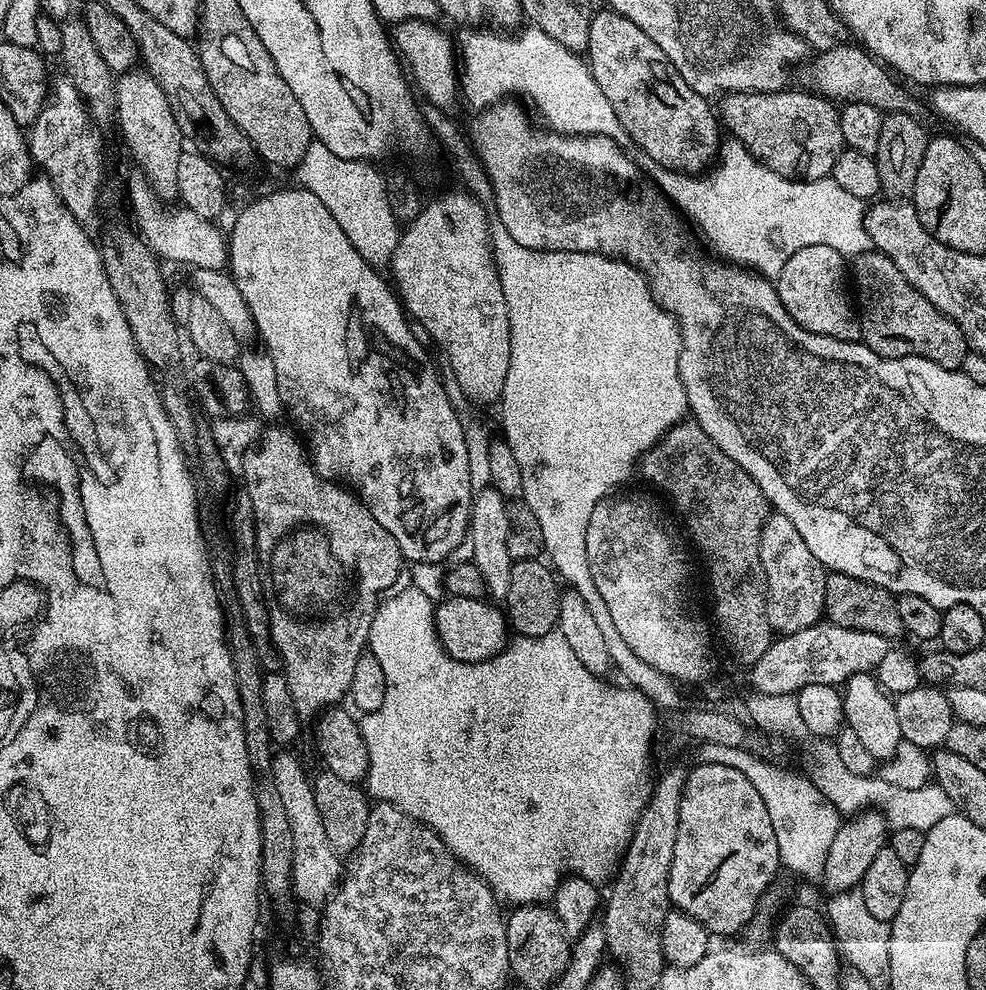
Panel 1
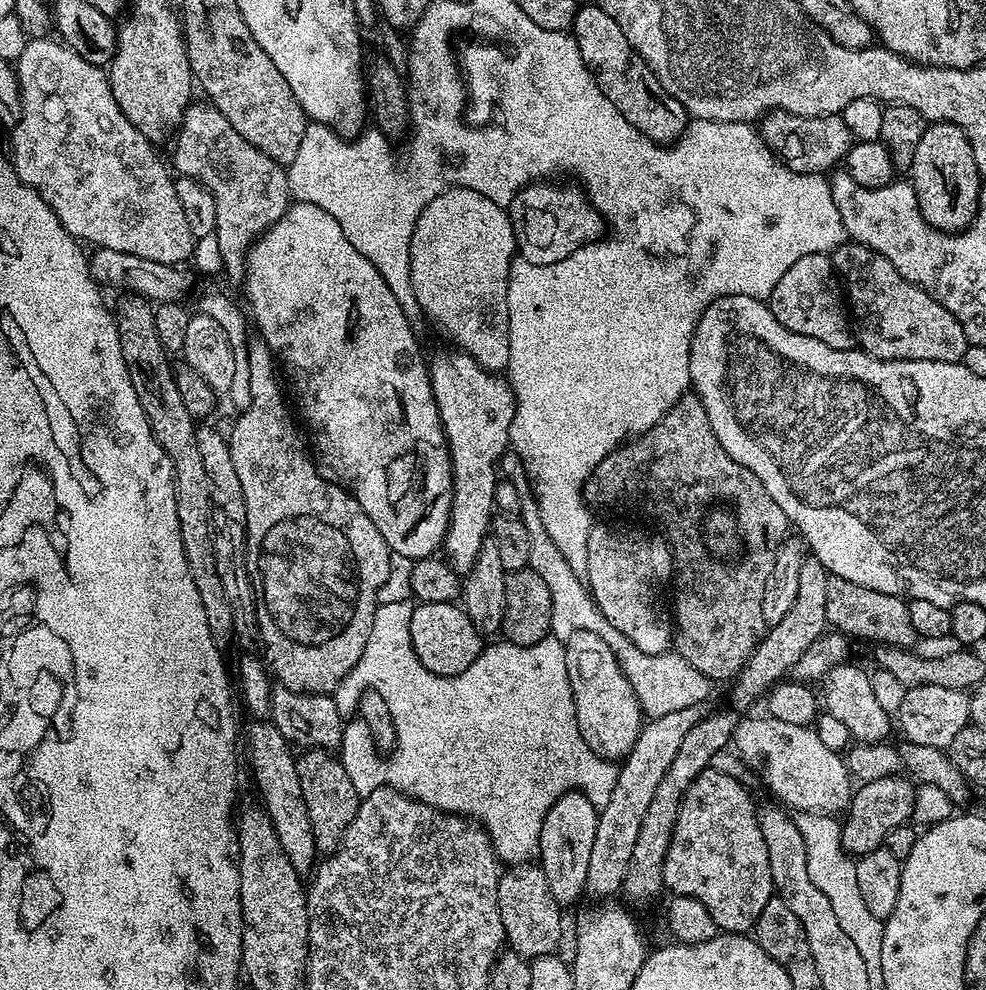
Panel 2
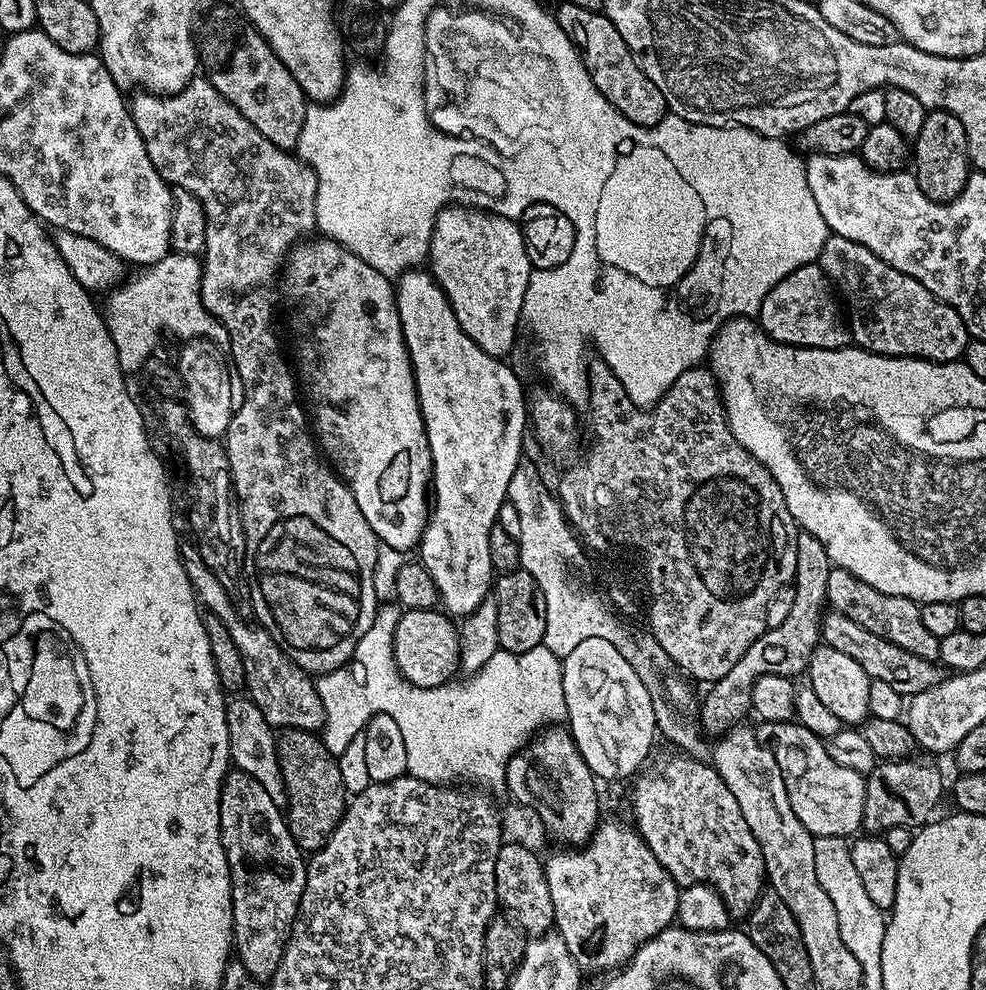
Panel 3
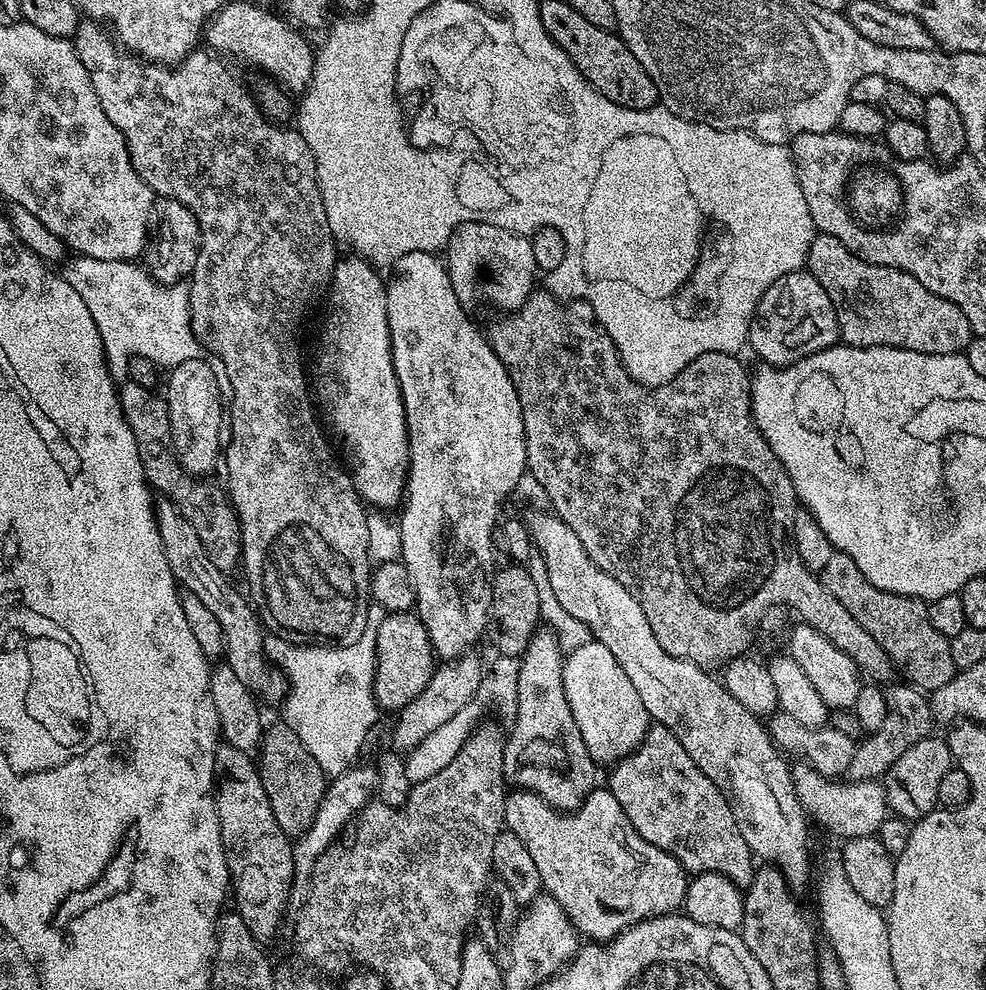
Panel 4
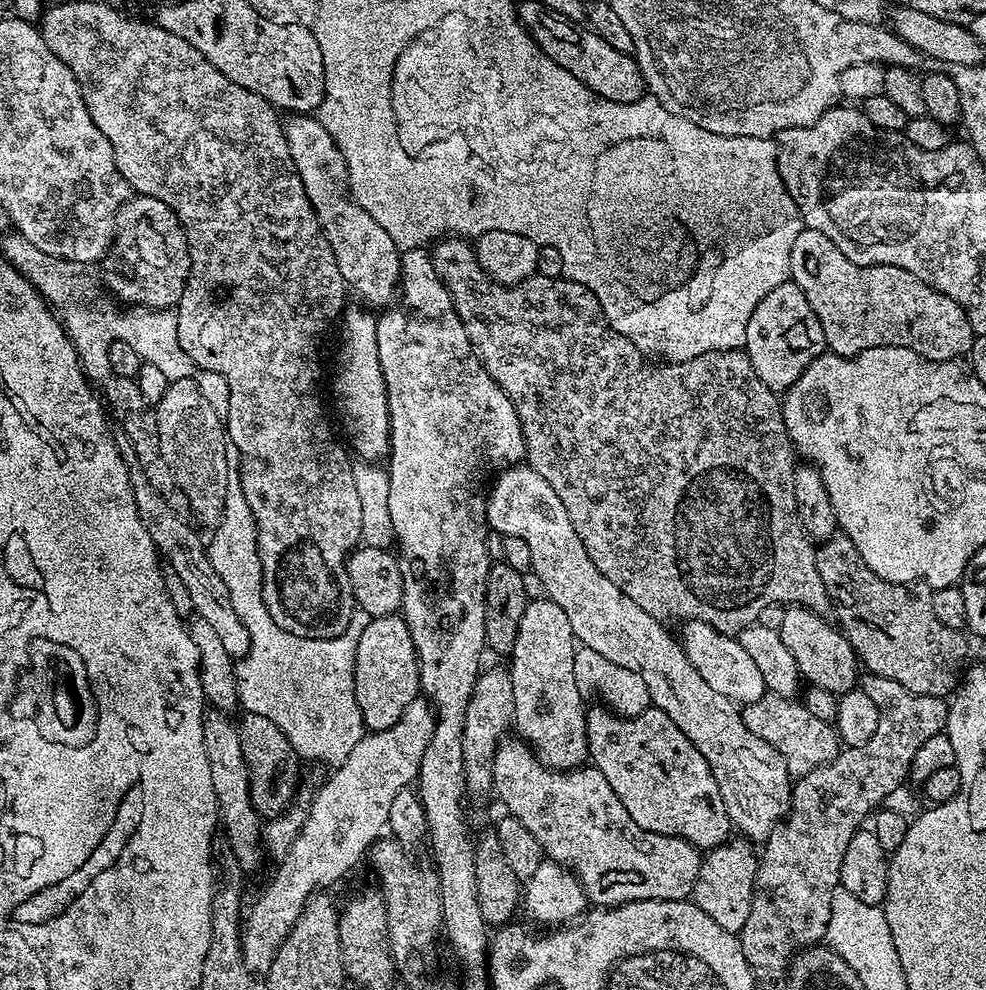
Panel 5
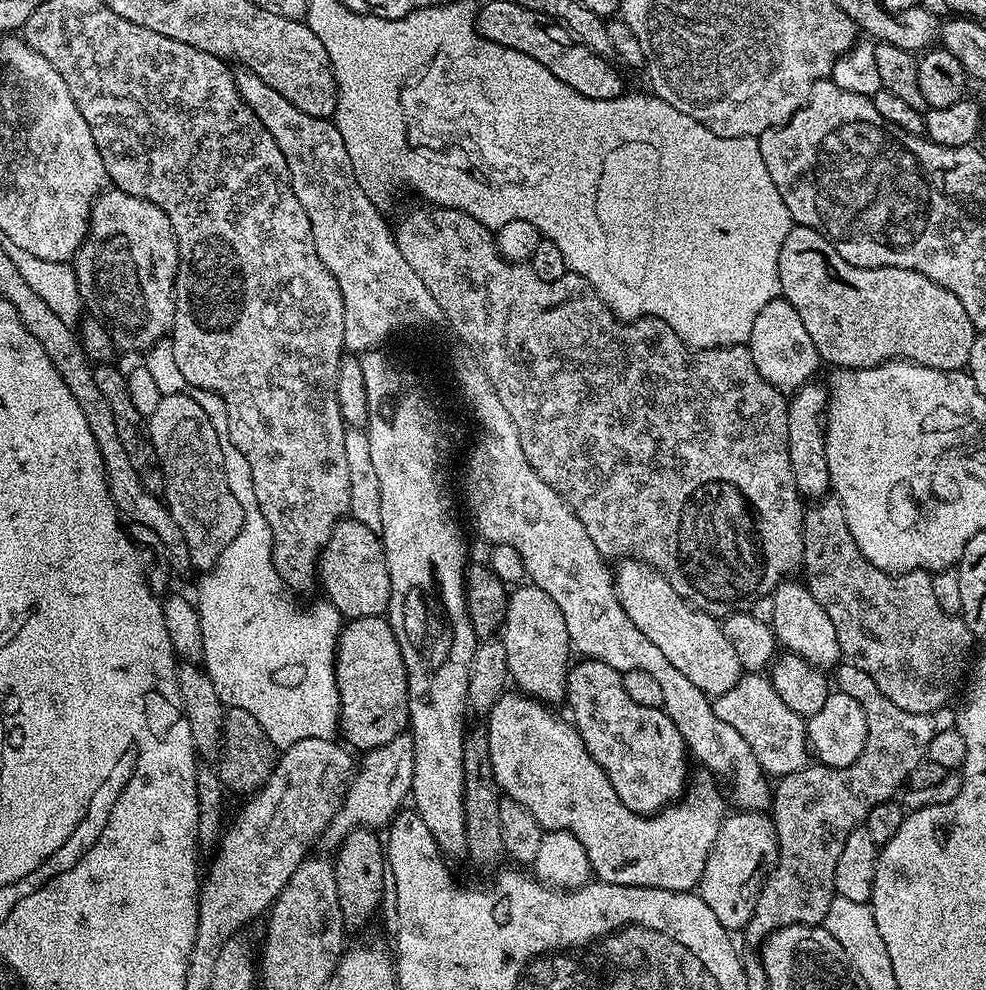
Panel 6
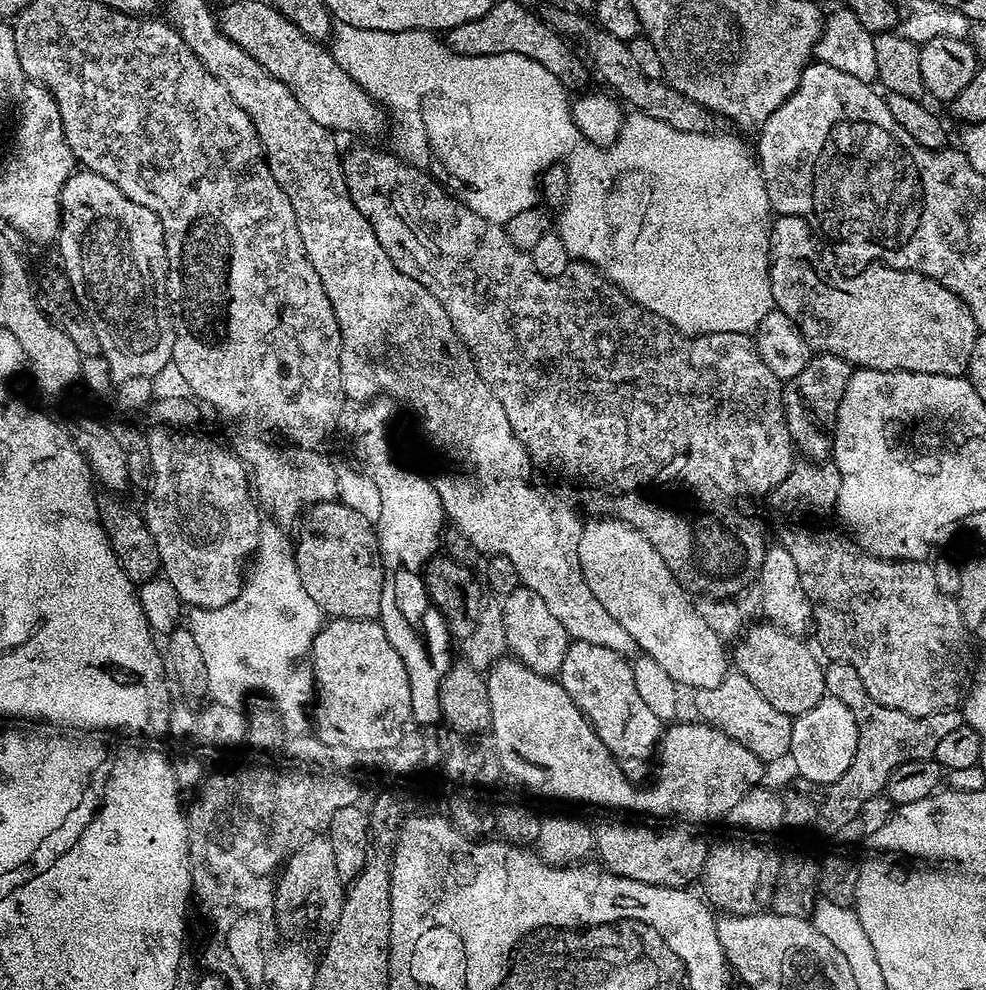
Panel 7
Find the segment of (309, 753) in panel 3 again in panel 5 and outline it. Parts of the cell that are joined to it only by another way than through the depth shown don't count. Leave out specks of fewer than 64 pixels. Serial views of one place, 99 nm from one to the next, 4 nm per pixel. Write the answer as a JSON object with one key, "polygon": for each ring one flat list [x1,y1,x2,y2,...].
{"polygon":[[244,712,238,722,239,741,242,742,242,754,248,767,248,785,252,795,252,805,261,818,281,816,293,803,296,783,300,780,302,760,296,755,282,730,275,726,265,715]]}

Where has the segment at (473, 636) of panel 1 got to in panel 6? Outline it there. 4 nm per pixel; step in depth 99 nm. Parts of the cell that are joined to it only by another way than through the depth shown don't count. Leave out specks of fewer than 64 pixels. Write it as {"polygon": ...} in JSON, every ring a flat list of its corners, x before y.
{"polygon":[[384,616,348,620,336,641,339,735,349,749,386,746,408,728,408,675,394,630]]}

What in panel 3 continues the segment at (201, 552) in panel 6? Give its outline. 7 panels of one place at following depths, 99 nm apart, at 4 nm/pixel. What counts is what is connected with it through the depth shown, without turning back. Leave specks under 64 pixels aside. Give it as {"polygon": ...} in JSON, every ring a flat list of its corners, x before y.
{"polygon":[[197,338,183,345,178,359,184,383,183,403,187,405,193,430,200,436,220,438,227,433,234,411,234,372,225,353,213,340]]}

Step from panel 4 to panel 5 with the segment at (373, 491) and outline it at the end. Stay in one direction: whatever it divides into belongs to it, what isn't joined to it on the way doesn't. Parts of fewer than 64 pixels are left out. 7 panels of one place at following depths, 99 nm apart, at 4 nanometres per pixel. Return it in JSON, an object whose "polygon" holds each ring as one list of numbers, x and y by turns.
{"polygon":[[345,307,342,313,340,349,336,352,336,369,332,372,332,396,336,399,340,424,348,435,351,451,355,455,357,452,361,461,380,462,388,455,390,406,386,402,382,366,378,362,377,317,367,307,359,307]]}

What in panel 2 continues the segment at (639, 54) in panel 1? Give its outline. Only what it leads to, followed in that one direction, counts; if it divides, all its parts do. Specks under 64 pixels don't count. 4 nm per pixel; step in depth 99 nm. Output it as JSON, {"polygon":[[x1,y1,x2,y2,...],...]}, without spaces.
{"polygon":[[595,3,577,7,576,17,570,29,576,45,580,47,586,66,596,78,596,85,618,106,618,110,642,134,665,146,680,139,690,123,690,117,682,102,678,102,660,85,650,66,630,46,622,34,622,26,606,14,606,10,596,7]]}

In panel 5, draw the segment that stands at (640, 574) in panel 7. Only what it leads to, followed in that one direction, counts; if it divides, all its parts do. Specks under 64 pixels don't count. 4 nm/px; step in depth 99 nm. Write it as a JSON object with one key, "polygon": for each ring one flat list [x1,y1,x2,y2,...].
{"polygon":[[689,620,683,627,684,633,678,636,679,643,686,658,690,658,694,670,702,674,702,679,714,689,714,694,722,694,740,706,758,702,758,698,765,696,762,674,756,663,750,659,750,654,742,650,736,636,722,634,712,626,706,626,701,620]]}

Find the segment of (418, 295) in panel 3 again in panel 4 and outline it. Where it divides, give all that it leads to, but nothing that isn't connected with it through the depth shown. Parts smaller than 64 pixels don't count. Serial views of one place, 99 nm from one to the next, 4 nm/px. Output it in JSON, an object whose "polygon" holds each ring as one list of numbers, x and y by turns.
{"polygon":[[414,250,410,254,402,254,390,266,386,276,386,318,390,326,390,346,392,347,392,361,394,372,398,374,398,386,402,390,402,402,406,414,406,426,408,427,408,486,406,495,402,501,404,513,398,516,400,535,402,536,402,550,400,560,406,566,410,574,410,582,414,586,416,594,417,616,426,626,430,634,432,648,441,661,455,660,457,656,463,656,469,651,468,648,479,636,485,635,488,626,488,615,492,609,492,577,494,575,494,549,492,538,498,528,501,519,500,507,508,495,516,492,516,484,522,478,528,467,528,455,526,454,526,442,524,441,524,423,522,422,522,410,518,402,518,394,506,366,494,354,488,337,474,321,468,317,469,309,454,294,454,286,450,282,445,261,435,252,423,252]]}

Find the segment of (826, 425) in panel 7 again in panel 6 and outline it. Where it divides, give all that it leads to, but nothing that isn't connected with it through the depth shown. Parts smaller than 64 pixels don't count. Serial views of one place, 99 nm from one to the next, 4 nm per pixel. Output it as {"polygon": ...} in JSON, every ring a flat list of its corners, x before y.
{"polygon":[[809,382,791,393,788,400,788,449,790,450,790,474,794,474,794,486,801,497,816,502,829,495,830,466,826,462,824,441,824,417,828,411,828,389,823,383]]}

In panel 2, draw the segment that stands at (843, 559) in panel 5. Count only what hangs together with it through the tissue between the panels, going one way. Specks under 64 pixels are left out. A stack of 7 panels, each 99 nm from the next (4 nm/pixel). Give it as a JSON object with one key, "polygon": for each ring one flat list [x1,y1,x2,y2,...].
{"polygon":[[829,575,826,586,826,618,835,631,853,641,873,640,876,646,912,648,918,639,910,622,908,600,903,595,882,594,858,582,846,582,846,578,833,575]]}

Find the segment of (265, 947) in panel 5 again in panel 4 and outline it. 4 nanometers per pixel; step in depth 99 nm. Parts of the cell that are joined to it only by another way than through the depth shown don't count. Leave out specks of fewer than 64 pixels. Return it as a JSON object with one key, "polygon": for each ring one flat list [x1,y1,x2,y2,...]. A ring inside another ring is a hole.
{"polygon":[[472,655,457,656,455,660,441,663,432,673,426,690,422,690,422,694,418,694,418,698,414,698,405,708,399,709,398,715,395,717,395,719,397,718,396,729,392,732,391,747,393,749,404,754,411,752,428,735,433,734,434,730,448,722,454,714,461,712,467,704,472,703,476,691,484,681,486,671,486,664],[353,766,329,783,328,788,324,791,324,797,318,806,318,814,314,816,314,822,310,826,310,830,306,830,300,836,295,837,294,840,297,881,307,881,312,873,316,871,320,857,325,855,337,843,335,840,339,838,340,831,348,823,349,827,360,809,373,799,374,789,377,787,377,784,378,777,375,767,372,766,369,766,369,768]]}

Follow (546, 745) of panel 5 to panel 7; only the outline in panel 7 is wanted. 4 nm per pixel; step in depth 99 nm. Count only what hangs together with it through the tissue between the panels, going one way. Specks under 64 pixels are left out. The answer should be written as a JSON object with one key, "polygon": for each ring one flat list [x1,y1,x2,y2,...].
{"polygon":[[520,585,503,597,503,626,506,627,506,638,511,655,530,667,535,673,543,676,557,675,562,666,570,637,565,627,546,607,546,602,538,597,536,591]]}

